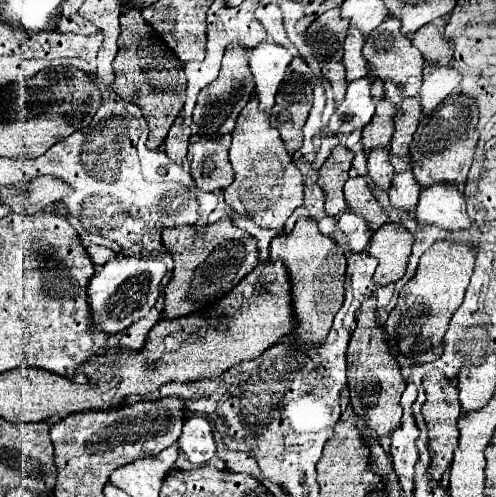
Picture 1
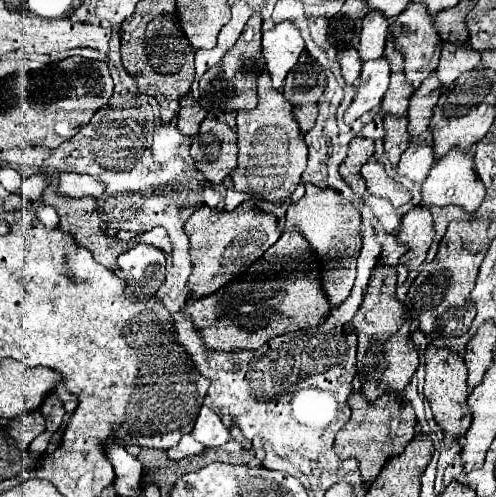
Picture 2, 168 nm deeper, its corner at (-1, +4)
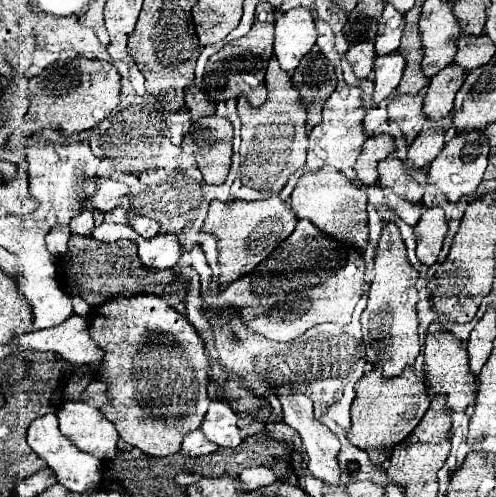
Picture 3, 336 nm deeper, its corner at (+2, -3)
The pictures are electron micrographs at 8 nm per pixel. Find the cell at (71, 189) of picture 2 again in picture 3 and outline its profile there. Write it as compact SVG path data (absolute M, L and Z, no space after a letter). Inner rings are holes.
M101 179L97 183L97 193L89 199L89 203L101 211L111 211L117 207L117 201L129 195L129 187L125 183L119 181L111 181L111 179Z

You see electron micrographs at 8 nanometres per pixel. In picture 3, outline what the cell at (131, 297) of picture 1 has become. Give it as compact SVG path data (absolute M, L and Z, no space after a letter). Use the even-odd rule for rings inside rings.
M165 233L155 239L139 239L139 259L147 269L169 269L183 255L183 245L175 233Z

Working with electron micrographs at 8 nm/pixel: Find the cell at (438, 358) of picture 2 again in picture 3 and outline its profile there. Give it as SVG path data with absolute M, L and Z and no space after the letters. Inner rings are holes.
M439 317L427 327L425 351L423 351L425 353L425 379L427 379L427 387L431 395L439 395L439 393L447 395L447 407L451 411L465 411L469 405L475 403L477 377L469 369L467 345L459 337L445 331L443 321L445 317Z

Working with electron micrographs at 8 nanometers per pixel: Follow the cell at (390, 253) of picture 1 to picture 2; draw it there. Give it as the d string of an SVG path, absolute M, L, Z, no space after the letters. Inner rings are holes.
M418 206L418 208L412 208L408 214L404 214L400 220L400 230L396 238L408 248L408 252L400 256L398 266L404 266L406 270L418 268L426 258L426 252L434 238L430 208Z

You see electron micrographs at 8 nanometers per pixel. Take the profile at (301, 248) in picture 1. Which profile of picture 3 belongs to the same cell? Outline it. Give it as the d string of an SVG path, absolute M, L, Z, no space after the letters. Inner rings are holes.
M321 167L317 171L307 171L295 185L291 195L291 205L299 219L313 221L321 231L329 237L355 245L361 251L369 243L369 227L367 227L367 193L363 187L355 185L351 179L345 177L343 171L335 167Z

